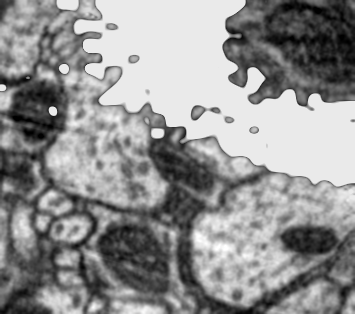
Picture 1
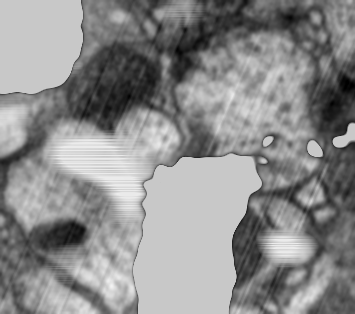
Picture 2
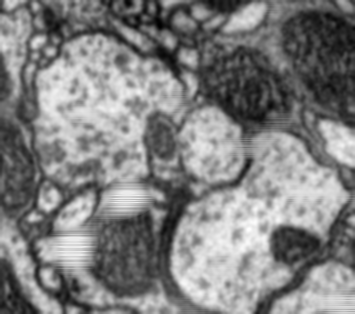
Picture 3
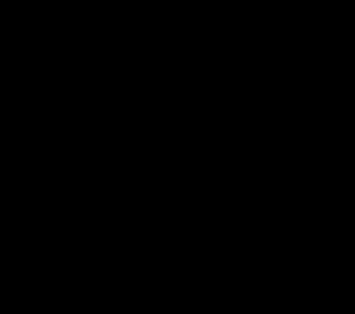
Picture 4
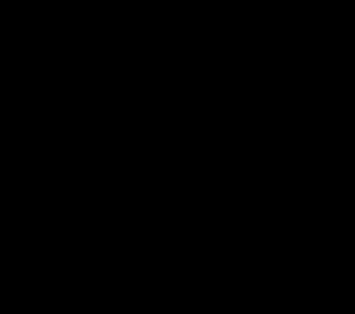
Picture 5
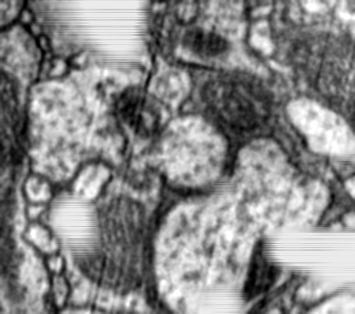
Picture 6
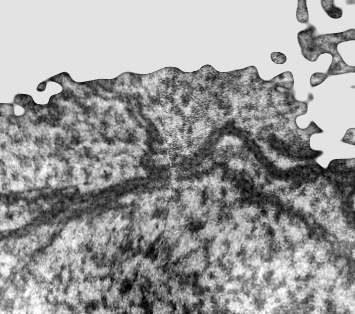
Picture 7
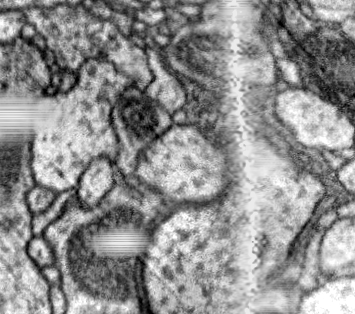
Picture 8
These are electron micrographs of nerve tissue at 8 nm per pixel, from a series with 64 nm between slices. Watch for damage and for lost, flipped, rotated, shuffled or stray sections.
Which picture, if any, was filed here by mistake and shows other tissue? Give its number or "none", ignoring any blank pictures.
7

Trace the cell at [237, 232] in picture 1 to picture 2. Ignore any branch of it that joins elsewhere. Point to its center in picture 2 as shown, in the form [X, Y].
[112, 238]

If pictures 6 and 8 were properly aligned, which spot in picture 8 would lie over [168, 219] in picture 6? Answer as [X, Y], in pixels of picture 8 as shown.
[168, 229]

